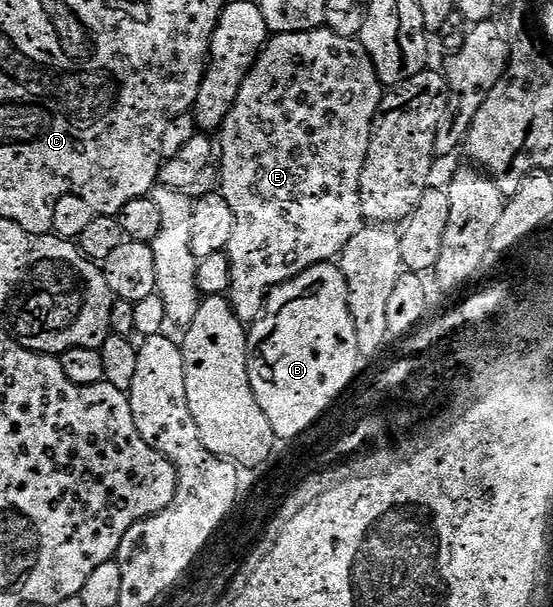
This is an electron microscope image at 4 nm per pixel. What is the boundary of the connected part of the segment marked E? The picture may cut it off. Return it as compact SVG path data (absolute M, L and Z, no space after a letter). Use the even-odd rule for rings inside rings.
M324 26L312 28L310 32L278 32L262 48L253 69L247 74L239 92L239 98L233 103L229 117L219 130L219 164L221 160L221 196L231 206L231 214L235 214L235 234L231 234L228 246L229 261L231 262L231 282L227 299L232 304L235 314L242 324L252 326L265 310L265 302L270 292L288 280L295 279L316 264L327 264L336 261L341 251L359 234L363 226L361 214L361 175L365 159L369 153L369 140L373 137L373 122L377 111L381 108L383 85L377 77L375 66L361 45L360 39L343 38Z

